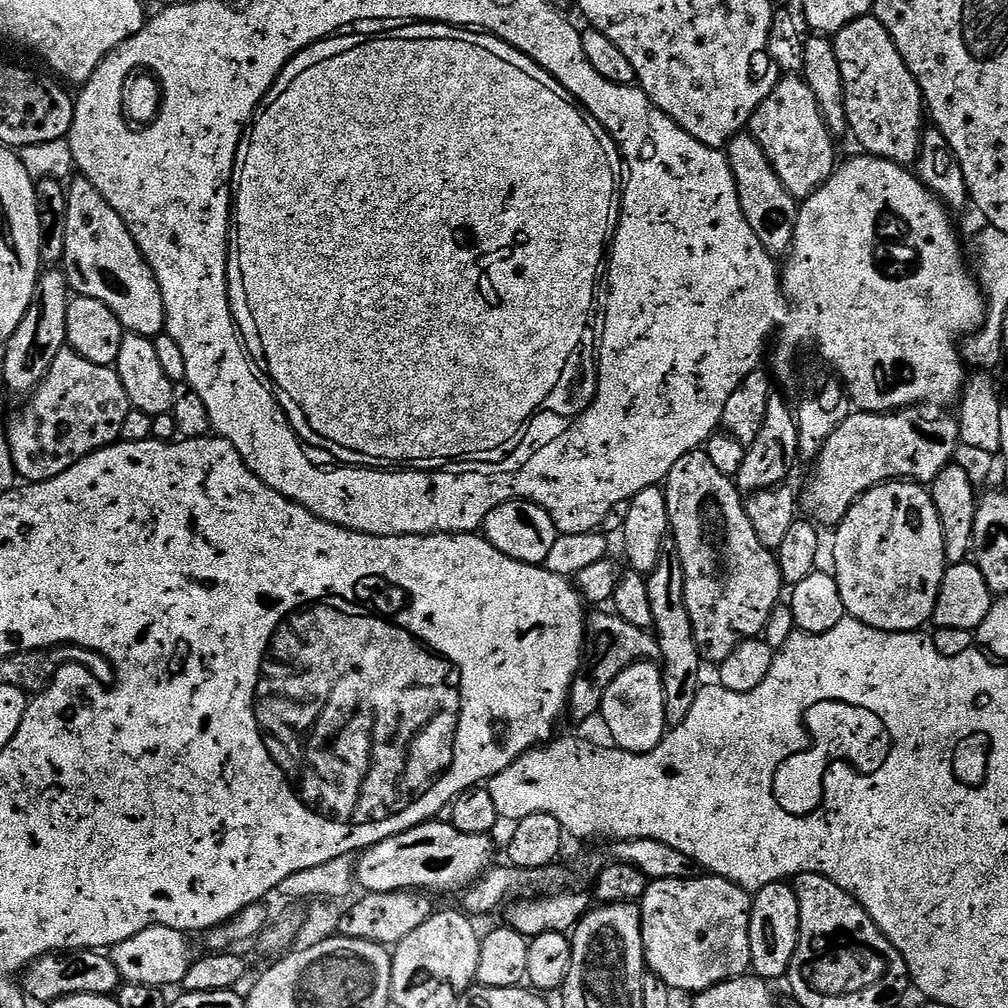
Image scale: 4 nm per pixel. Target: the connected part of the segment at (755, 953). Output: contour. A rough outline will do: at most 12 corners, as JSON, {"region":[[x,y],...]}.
{"region":[[795,887],[752,896],[751,971],[787,977],[800,937]]}

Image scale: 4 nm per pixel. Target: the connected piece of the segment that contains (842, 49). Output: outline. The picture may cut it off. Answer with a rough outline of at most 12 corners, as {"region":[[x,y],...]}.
{"region":[[875,15],[834,43],[848,132],[915,165],[926,105]]}

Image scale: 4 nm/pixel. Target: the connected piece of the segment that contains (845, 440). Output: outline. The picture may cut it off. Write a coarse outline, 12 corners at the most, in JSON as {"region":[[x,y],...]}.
{"region":[[853,411],[798,504],[843,522],[890,480],[925,486],[961,447],[955,415]]}

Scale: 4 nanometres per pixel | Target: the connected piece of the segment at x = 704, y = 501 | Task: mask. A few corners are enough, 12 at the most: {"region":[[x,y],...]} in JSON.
{"region":[[707,451],[664,479],[701,661],[759,637],[786,585]]}

